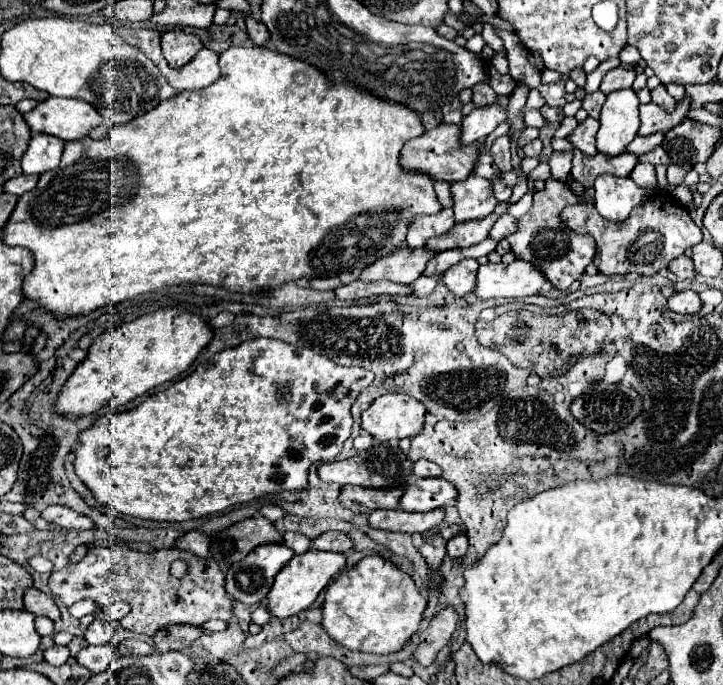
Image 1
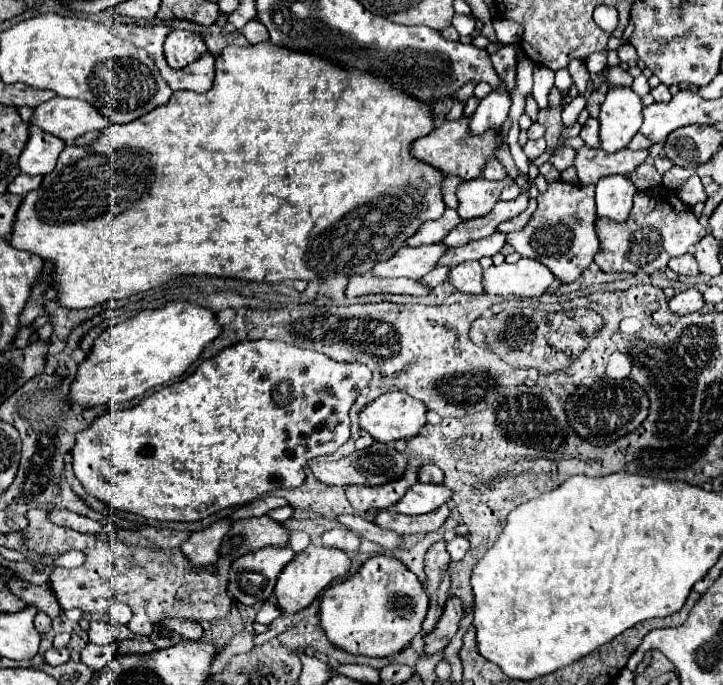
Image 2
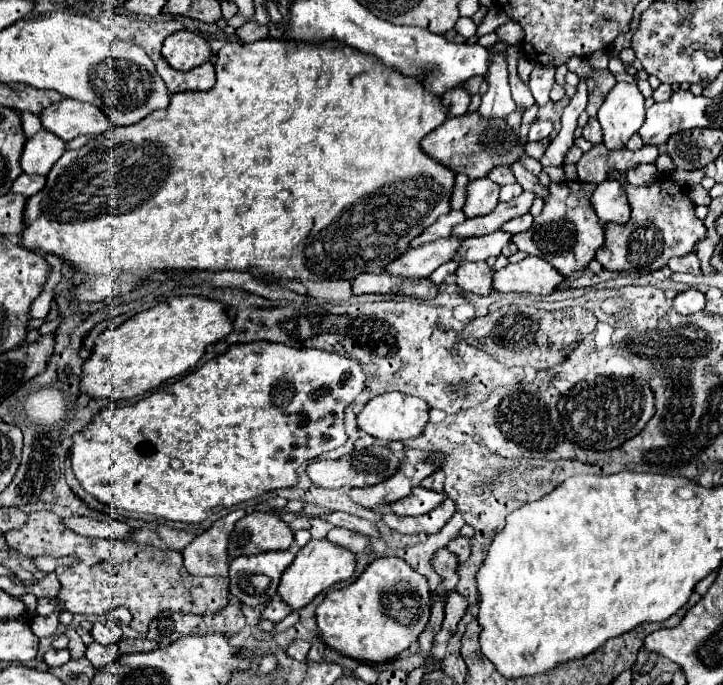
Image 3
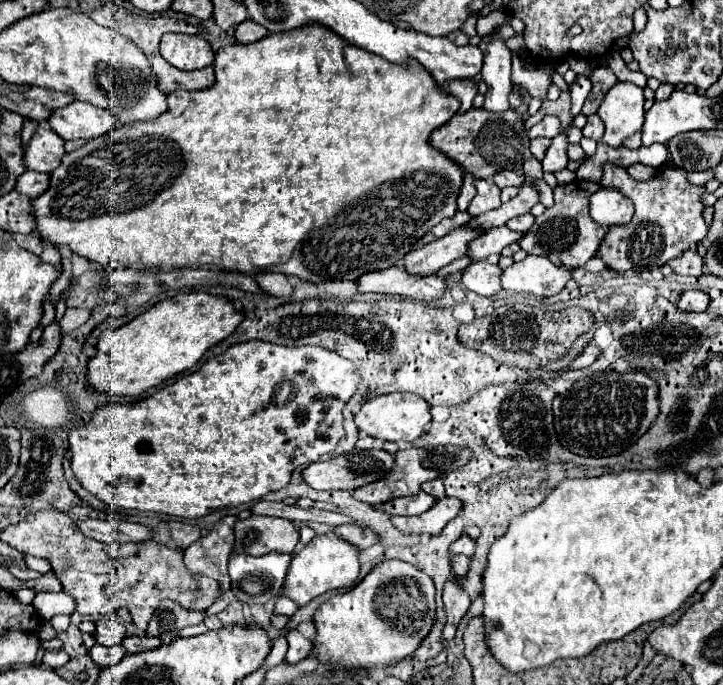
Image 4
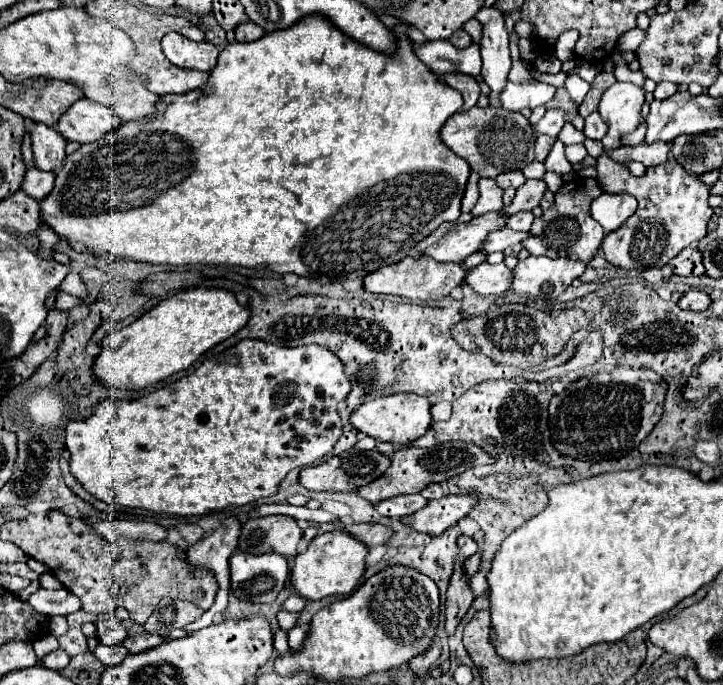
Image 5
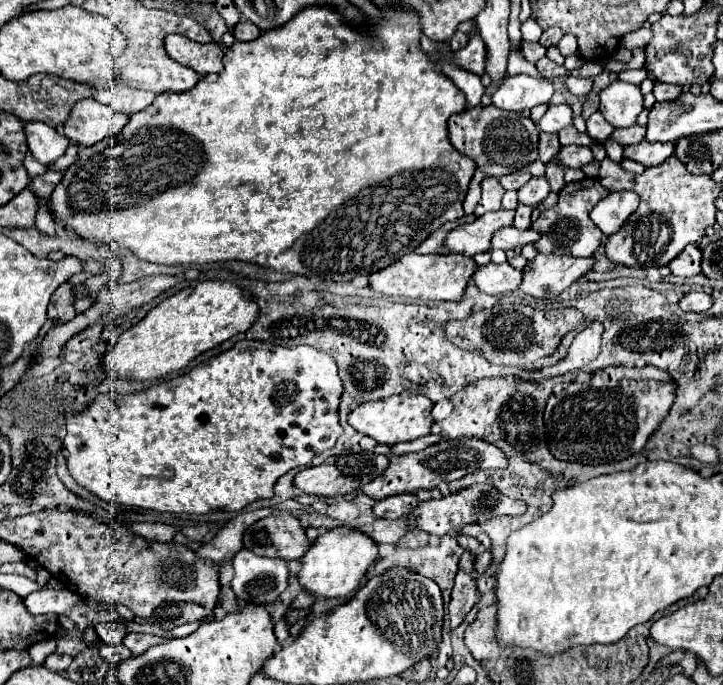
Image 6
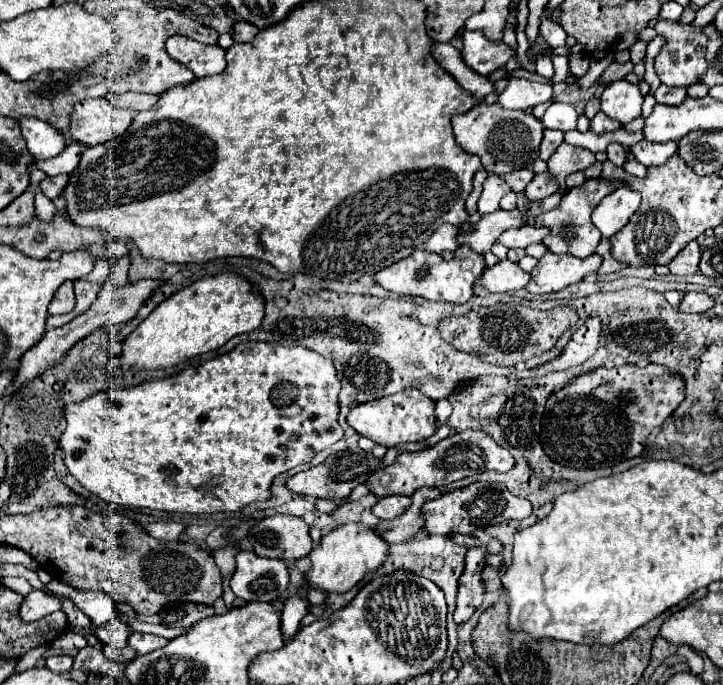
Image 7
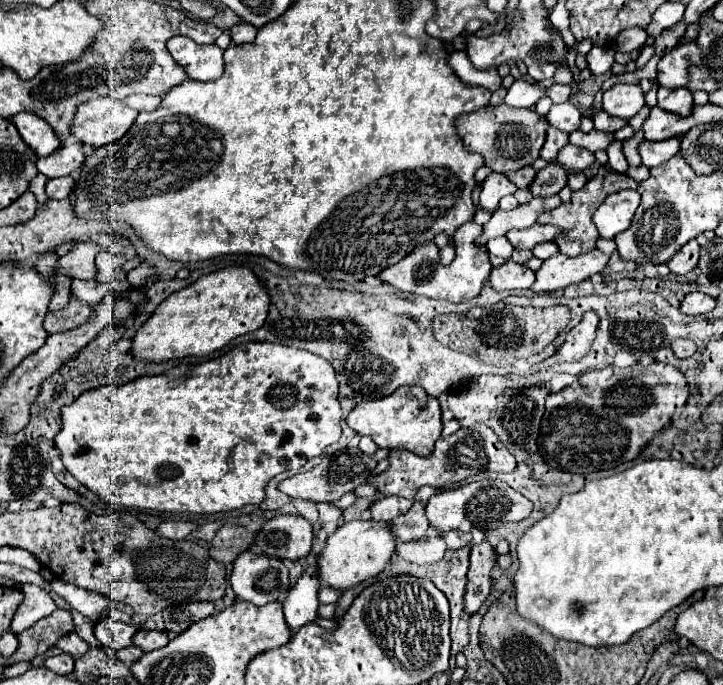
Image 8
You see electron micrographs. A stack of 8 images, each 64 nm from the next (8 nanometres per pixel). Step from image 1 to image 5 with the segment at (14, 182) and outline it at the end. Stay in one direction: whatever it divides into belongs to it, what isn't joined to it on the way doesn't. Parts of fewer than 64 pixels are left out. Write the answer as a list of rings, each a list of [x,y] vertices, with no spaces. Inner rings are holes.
[[[30,168],[24,176],[24,182],[20,186],[20,190],[24,190],[28,196],[32,196],[34,200],[44,200],[44,196],[48,196],[48,192],[54,186],[54,172],[44,172],[38,168]]]

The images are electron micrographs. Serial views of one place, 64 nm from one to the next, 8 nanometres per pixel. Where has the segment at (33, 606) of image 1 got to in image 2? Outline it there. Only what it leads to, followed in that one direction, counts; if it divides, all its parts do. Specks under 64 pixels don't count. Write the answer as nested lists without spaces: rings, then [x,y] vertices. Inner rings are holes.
[[[12,578],[8,584],[10,584],[10,590],[18,598],[22,598],[26,604],[34,604],[34,608],[38,612],[46,612],[52,620],[58,618],[60,606],[58,606],[58,602],[56,602],[56,598],[54,598],[50,588],[34,586],[34,584],[26,582],[26,580],[16,580],[16,578]]]

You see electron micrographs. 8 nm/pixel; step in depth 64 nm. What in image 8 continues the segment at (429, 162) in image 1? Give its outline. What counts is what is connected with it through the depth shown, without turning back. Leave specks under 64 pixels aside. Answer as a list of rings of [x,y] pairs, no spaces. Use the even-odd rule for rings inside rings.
[[[506,104],[498,106],[486,106],[472,114],[462,114],[456,120],[456,130],[470,152],[478,152],[484,156],[484,164],[492,172],[508,174],[512,170],[520,170],[524,166],[530,166],[538,156],[540,148],[546,140],[548,122],[546,118],[540,118],[530,108],[510,108]]]

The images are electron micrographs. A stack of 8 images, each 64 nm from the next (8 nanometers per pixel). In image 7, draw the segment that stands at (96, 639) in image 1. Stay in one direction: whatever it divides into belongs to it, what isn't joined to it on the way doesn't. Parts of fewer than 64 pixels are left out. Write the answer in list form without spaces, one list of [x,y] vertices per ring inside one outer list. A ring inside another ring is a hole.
[[[112,618],[110,622],[106,622],[106,624],[102,624],[102,626],[98,626],[98,628],[94,630],[94,634],[96,634],[104,644],[112,644],[112,646],[116,646],[116,648],[124,648],[124,646],[126,646],[126,640],[128,640],[130,632],[132,632],[132,630],[130,630],[122,620],[118,620],[118,618]]]

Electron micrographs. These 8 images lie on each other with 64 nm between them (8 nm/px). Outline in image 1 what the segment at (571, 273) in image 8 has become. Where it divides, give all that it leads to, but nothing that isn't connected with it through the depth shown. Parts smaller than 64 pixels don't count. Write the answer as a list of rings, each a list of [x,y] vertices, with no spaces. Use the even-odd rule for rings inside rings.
[[[514,260],[512,264],[482,264],[476,276],[474,296],[478,300],[488,298],[524,298],[538,294],[546,284],[546,278],[530,262]]]

